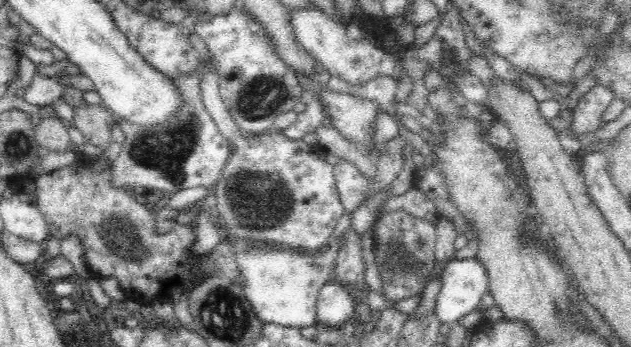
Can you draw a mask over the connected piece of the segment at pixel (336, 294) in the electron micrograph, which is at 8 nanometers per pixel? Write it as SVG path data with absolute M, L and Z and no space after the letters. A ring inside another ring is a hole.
M330 281L317 299L316 321L324 328L338 328L346 321L357 319L357 302L350 292L336 281Z

